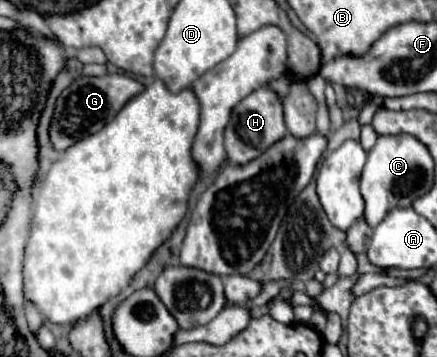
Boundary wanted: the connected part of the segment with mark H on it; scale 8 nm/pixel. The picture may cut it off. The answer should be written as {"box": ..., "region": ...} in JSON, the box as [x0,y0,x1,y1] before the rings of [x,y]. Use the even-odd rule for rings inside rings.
{"box":[225,87,287,165],"region":[[[259,87],[241,103],[235,105],[231,119],[225,127],[225,151],[231,165],[247,165],[257,159],[271,145],[281,141],[287,135],[287,127],[283,121],[283,101],[271,87]]]}

